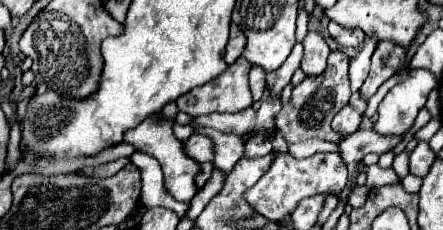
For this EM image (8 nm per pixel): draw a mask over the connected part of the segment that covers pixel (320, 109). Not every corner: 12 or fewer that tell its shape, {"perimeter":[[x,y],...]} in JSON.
{"perimeter":[[349,58],[293,88],[275,126],[287,142],[339,142],[331,118],[347,106]]}

